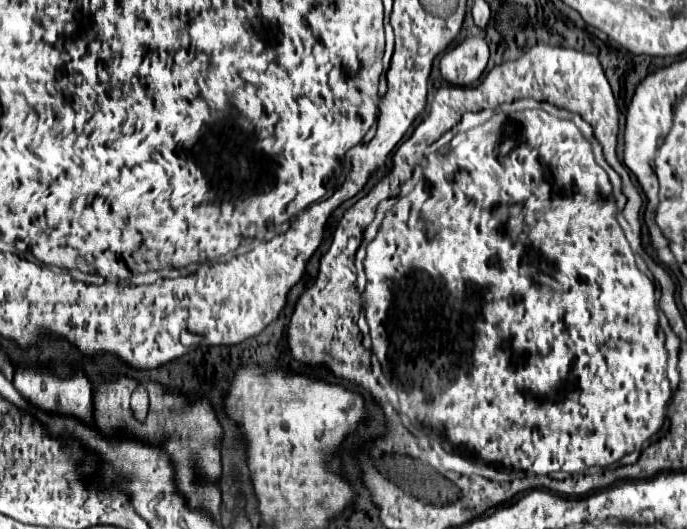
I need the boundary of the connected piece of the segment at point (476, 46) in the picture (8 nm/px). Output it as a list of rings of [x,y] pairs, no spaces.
[[[467,36],[453,50],[445,50],[439,62],[439,70],[449,84],[471,86],[487,68],[487,60],[487,42],[479,36]]]

